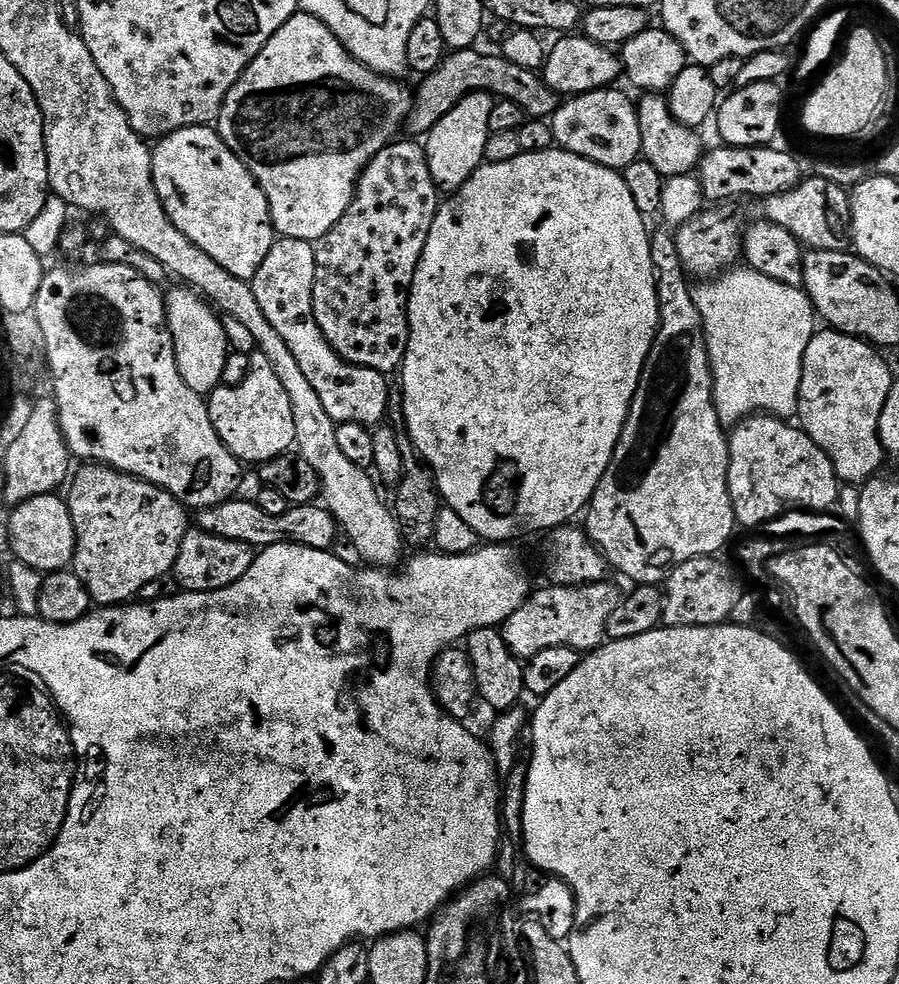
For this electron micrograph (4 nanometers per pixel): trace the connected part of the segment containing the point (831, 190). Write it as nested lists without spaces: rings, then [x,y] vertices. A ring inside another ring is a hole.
[[[809,175],[801,179],[794,190],[786,190],[786,194],[767,197],[763,201],[763,219],[782,226],[794,234],[801,245],[812,250],[834,250],[847,252],[852,243],[852,201],[845,185],[835,184],[832,180],[823,180],[821,176]]]

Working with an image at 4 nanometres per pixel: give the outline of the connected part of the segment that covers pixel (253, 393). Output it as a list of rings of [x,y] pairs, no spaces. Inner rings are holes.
[[[261,354],[252,356],[250,374],[246,374],[246,378],[242,382],[238,382],[238,386],[221,383],[220,387],[208,393],[206,403],[210,422],[214,422],[214,430],[218,434],[218,438],[226,446],[226,450],[230,450],[230,454],[234,454],[237,460],[245,465],[262,465],[267,460],[285,455],[296,443],[294,438],[294,406],[290,406],[290,397],[286,394],[286,389],[282,386],[278,374],[274,372],[267,358]]]

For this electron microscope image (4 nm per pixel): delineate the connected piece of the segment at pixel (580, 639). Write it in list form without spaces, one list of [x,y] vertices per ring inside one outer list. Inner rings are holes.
[[[603,582],[576,587],[545,586],[541,592],[533,591],[524,604],[504,621],[502,631],[506,646],[513,654],[527,658],[550,646],[566,646],[587,654],[605,643],[608,631],[606,622],[618,610],[622,591],[616,584]]]

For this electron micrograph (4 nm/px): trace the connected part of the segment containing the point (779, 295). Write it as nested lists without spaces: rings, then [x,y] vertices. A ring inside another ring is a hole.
[[[736,266],[707,282],[697,283],[693,287],[692,297],[696,299],[702,314],[704,333],[708,335],[716,409],[723,423],[735,426],[741,420],[757,414],[795,417],[802,382],[802,358],[806,354],[806,346],[810,346],[812,337],[818,331],[816,309],[808,293],[803,288],[786,286],[786,282],[774,282],[774,278],[766,278],[766,274],[758,274],[758,270],[753,268]]]

